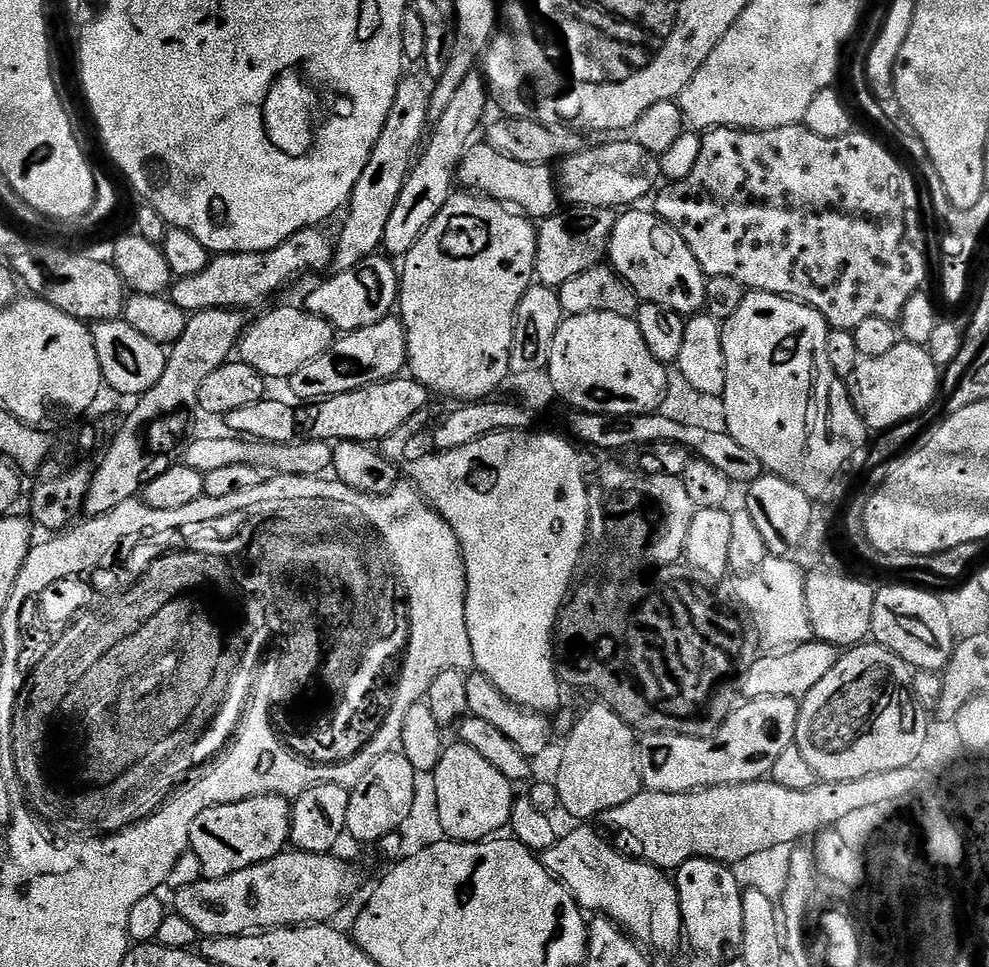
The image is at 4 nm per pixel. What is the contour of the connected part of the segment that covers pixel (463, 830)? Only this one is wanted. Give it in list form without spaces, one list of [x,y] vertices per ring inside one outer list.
[[[449,743],[433,776],[438,794],[439,821],[447,839],[479,842],[495,837],[499,828],[509,827],[514,803],[513,781],[498,774],[482,754],[462,743]]]

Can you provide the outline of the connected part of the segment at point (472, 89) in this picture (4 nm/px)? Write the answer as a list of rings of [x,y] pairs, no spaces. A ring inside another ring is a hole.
[[[472,71],[462,78],[462,86],[454,93],[450,106],[442,110],[442,118],[431,125],[422,151],[417,155],[412,169],[408,172],[406,182],[402,186],[402,194],[398,194],[398,202],[394,202],[394,214],[390,214],[390,222],[386,222],[383,251],[392,258],[407,256],[410,249],[422,238],[422,234],[438,218],[442,206],[453,196],[452,183],[457,183],[458,167],[463,161],[465,152],[473,143],[476,131],[485,123],[484,111],[490,108],[488,82],[479,71]]]

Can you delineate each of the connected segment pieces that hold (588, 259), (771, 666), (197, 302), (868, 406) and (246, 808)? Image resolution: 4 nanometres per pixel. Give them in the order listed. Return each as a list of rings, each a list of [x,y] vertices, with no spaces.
[[[574,208],[561,210],[541,219],[536,234],[535,279],[545,288],[560,289],[582,270],[590,270],[608,254],[608,240],[616,225],[617,213],[610,208]]]
[[[815,638],[796,648],[777,651],[772,656],[760,656],[744,672],[744,681],[740,688],[747,699],[754,698],[790,698],[791,696],[803,698],[834,666],[839,662],[842,652],[835,644],[828,644],[824,640]]]
[[[319,227],[304,228],[277,248],[268,252],[221,252],[208,261],[206,270],[190,278],[179,278],[170,289],[170,299],[186,313],[206,310],[249,310],[255,304],[280,292],[291,280],[307,272],[329,271],[334,251],[334,240]]]
[[[901,342],[887,354],[869,360],[861,359],[854,374],[846,381],[848,396],[869,429],[887,430],[905,420],[927,413],[932,399],[942,388],[942,372],[930,358],[923,344]]]
[[[255,796],[202,810],[190,826],[188,843],[198,856],[203,875],[217,880],[274,858],[289,847],[291,834],[292,804],[283,796]]]

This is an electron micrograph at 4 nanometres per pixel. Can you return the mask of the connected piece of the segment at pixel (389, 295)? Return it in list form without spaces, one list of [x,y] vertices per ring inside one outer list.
[[[377,254],[358,262],[350,270],[332,272],[308,297],[302,301],[305,312],[314,314],[341,333],[357,332],[366,326],[374,326],[393,315],[400,294],[400,272],[387,255]]]

